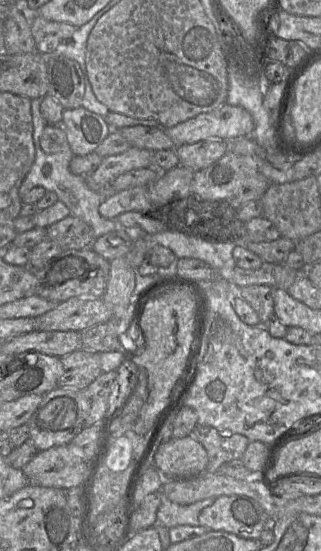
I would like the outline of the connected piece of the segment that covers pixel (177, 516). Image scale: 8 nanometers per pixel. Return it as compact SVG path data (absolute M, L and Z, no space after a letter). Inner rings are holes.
M162 491L157 492L160 494L161 504L157 511L157 522L168 528L190 525L198 526L200 512L214 503L217 499L215 497L197 501L190 505L180 505L170 501L163 495Z

